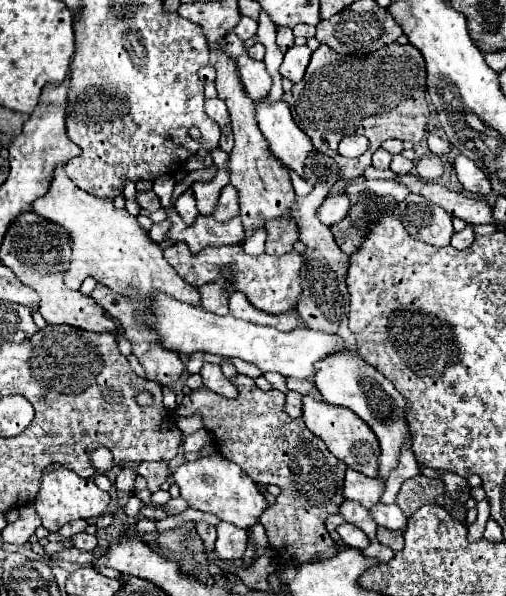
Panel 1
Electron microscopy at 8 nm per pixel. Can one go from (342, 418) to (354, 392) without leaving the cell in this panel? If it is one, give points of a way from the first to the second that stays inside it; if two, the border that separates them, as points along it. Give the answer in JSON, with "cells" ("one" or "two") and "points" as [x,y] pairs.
{"cells":"two","points":[[317,390],[319,396],[325,402],[349,408],[350,411],[353,411],[371,427],[380,444],[378,477]]}

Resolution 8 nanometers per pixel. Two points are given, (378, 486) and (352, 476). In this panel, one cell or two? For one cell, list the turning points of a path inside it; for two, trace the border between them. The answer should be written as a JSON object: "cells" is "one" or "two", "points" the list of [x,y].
{"cells":"one","points":[[365,481]]}

